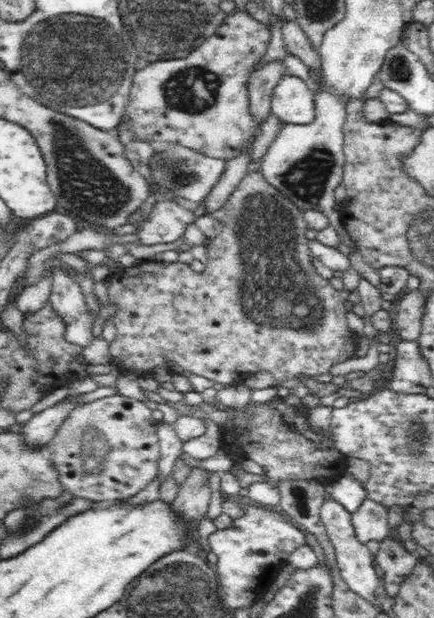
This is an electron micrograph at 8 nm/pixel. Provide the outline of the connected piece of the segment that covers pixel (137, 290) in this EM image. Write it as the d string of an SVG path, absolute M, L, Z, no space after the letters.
M260 171L251 172L239 182L225 205L211 214L211 219L217 225L223 225L223 228L219 235L208 238L205 246L209 259L204 271L195 272L189 264L179 261L169 264L160 264L156 261L138 261L131 267L124 268L120 265L114 269L107 280L109 281L109 300L117 306L113 317L115 328L117 328L117 337L110 343L109 352L113 357L123 357L123 359L117 359L118 367L131 369L131 371L149 371L153 367L181 365L181 369L185 369L191 374L201 375L201 377L211 379L214 383L231 386L239 385L245 377L258 372L269 372L276 381L281 381L281 377L287 377L285 375L287 365L289 365L289 369L293 369L293 373L297 373L297 359L293 359L293 357L297 357L297 353L299 353L299 371L305 373L305 377L327 373L334 365L355 357L360 335L349 329L346 318L349 312L345 310L340 293L333 289L329 281L326 281L315 271L315 254L309 246L310 240L305 236L305 229L309 227L304 220L303 212L293 201L289 201L272 185L269 185Z

